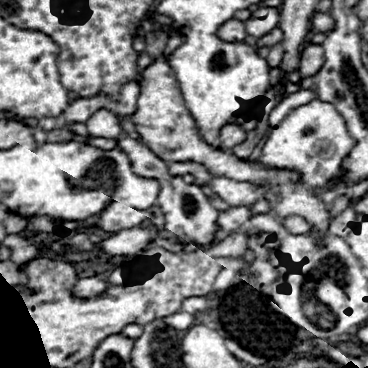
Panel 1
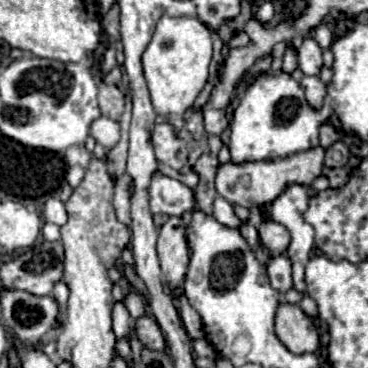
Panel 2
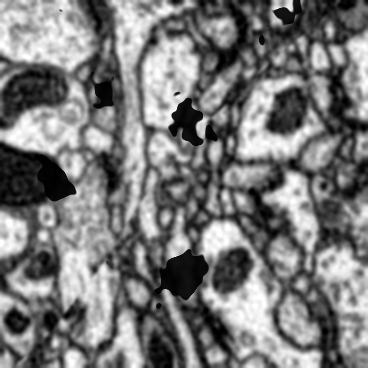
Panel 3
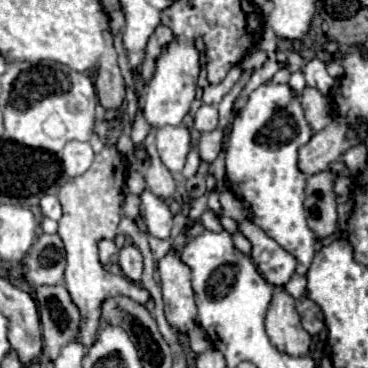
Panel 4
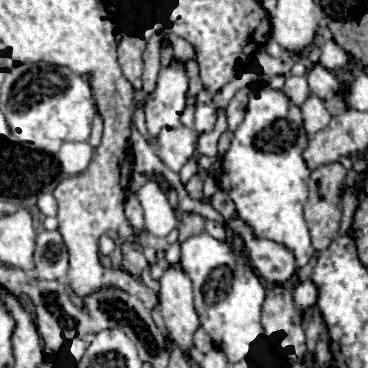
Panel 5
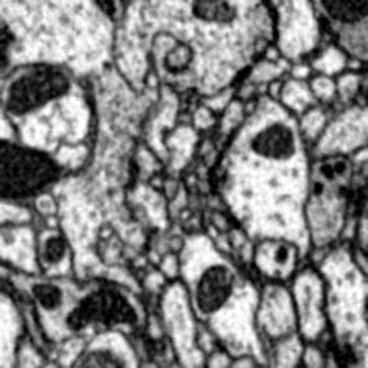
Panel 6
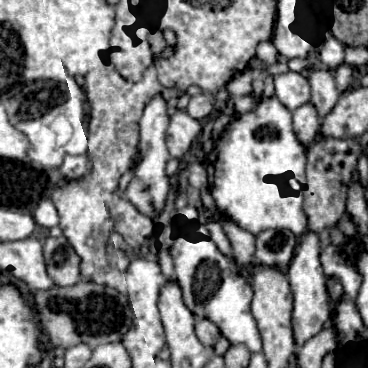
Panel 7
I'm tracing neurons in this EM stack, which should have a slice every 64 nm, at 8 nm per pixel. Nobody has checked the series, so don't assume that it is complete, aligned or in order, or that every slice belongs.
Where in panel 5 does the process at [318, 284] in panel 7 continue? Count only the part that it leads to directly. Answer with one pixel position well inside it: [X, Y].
[305, 294]

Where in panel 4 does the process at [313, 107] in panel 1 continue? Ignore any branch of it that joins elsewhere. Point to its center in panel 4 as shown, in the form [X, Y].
[169, 95]

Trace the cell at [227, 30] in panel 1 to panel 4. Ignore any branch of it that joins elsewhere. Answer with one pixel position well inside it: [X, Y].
[317, 108]

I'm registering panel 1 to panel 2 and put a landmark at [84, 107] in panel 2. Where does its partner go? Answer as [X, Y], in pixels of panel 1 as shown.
[299, 251]

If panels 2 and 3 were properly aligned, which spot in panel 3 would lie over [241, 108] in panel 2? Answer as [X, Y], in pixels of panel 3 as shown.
[248, 101]

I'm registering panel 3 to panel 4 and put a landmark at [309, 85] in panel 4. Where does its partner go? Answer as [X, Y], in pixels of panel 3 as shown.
[316, 78]

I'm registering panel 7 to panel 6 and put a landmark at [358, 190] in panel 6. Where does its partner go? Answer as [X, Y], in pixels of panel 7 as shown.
[354, 179]

